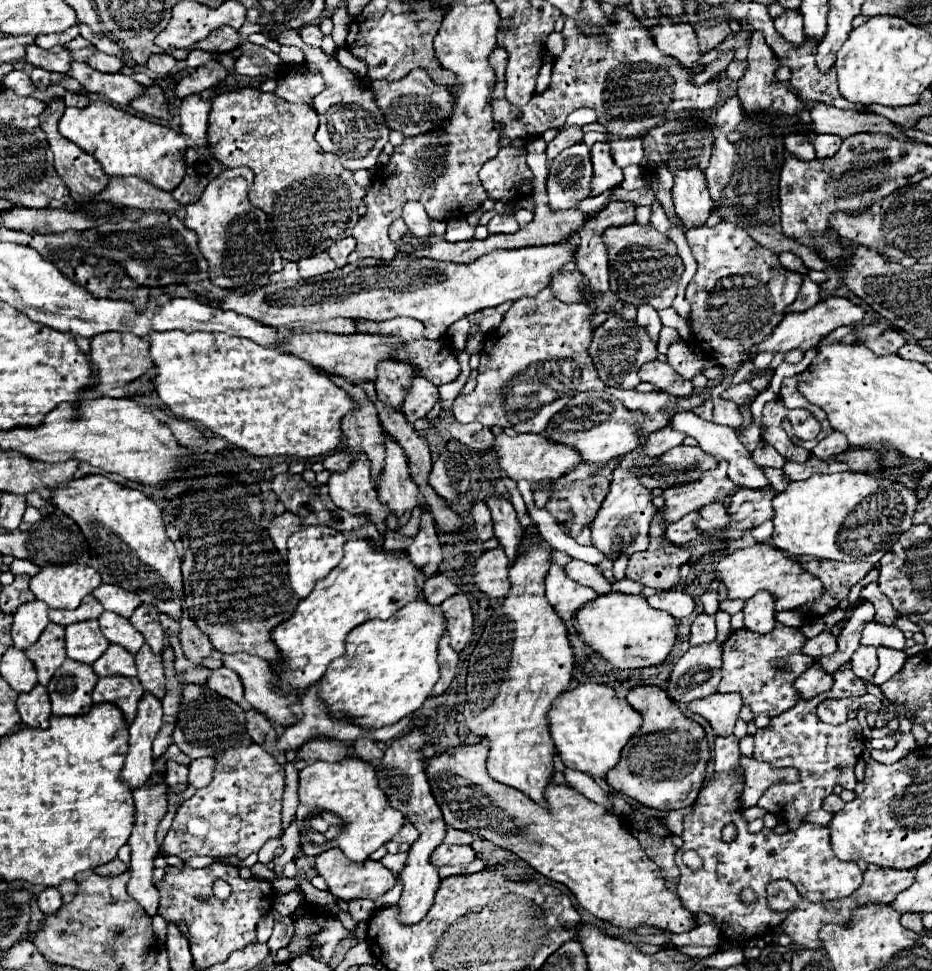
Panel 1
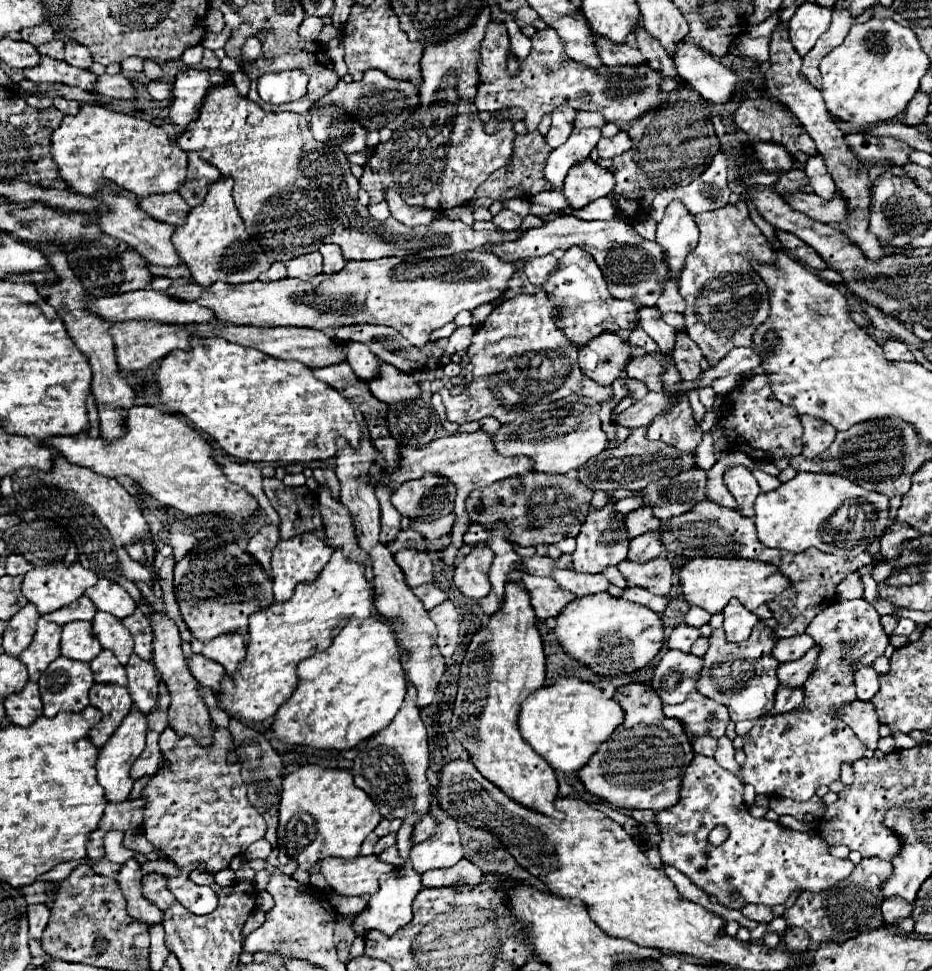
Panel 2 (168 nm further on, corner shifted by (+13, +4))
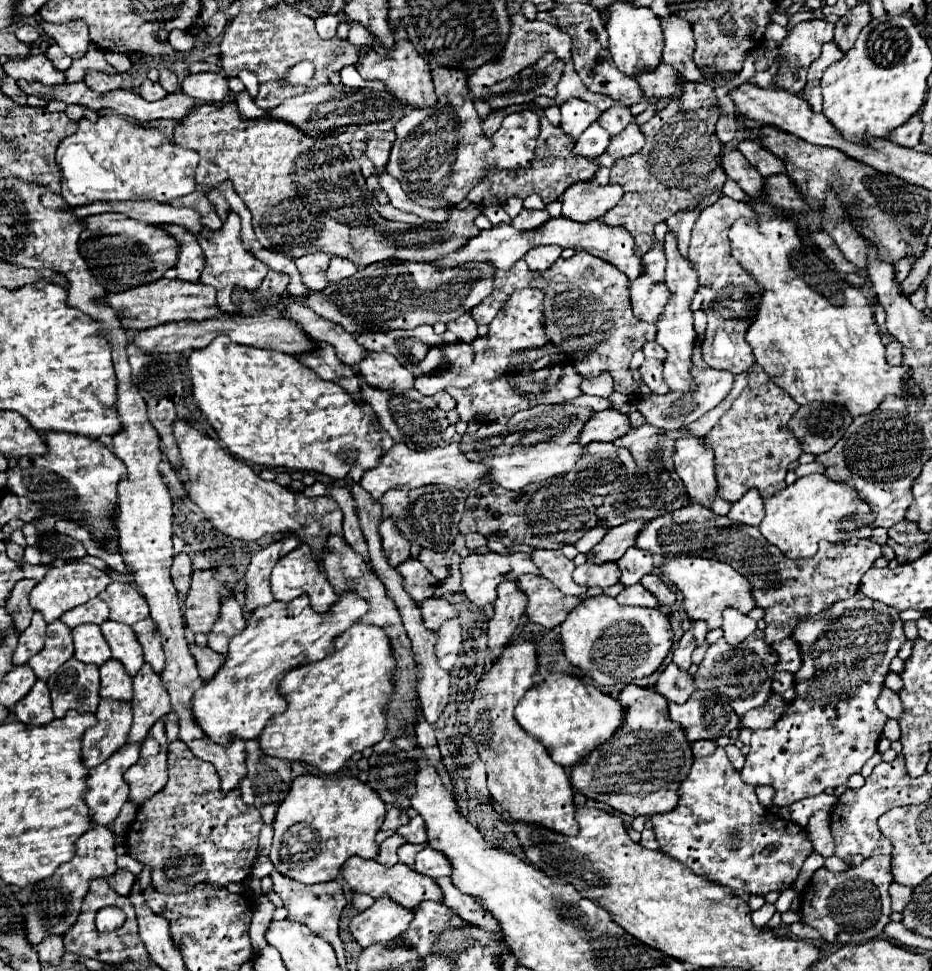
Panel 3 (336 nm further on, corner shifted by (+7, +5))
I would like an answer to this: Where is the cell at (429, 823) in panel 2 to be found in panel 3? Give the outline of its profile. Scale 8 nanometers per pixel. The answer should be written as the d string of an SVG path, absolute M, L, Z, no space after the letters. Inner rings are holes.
M413 815L411 821L399 827L399 835L403 835L409 843L427 843L427 827L421 815Z

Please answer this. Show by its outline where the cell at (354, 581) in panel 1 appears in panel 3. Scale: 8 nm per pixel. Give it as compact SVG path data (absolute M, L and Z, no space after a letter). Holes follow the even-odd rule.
M353 589L341 593L329 611L317 613L307 595L291 603L273 601L251 613L247 627L231 639L225 665L215 679L193 695L193 715L209 739L227 743L229 737L255 739L267 721L287 709L285 695L279 691L281 679L295 667L323 659L335 649L335 639L355 625L369 611L369 603Z

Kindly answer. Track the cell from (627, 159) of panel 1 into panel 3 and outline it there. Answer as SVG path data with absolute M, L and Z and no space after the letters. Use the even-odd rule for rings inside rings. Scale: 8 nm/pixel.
M631 123L619 135L613 135L611 137L611 143L607 147L607 153L613 159L621 159L621 157L629 157L629 155L641 151L643 145L645 145L643 133L639 131L639 127L635 123Z

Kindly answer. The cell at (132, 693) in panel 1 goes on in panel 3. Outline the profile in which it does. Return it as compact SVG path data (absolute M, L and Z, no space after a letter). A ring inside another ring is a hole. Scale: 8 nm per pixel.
M101 699L95 715L99 723L83 735L83 761L87 767L103 763L123 743L127 743L133 721L133 707L129 701Z

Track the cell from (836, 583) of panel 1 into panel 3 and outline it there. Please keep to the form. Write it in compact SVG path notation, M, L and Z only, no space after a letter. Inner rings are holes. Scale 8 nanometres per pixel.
M711 511L711 519L703 519L703 521L685 521L685 523L673 523L669 517L671 515L663 515L667 517L663 523L665 527L659 529L659 519L653 519L649 521L649 525L639 533L639 539L635 541L635 547L639 549L647 549L651 553L661 553L661 555L669 555L669 557L675 557L675 555L695 555L695 557L707 557L707 559L717 559L717 561L725 561L729 563L733 569L737 569L741 575L745 575L749 579L749 583L753 585L753 595L757 599L757 607L763 607L765 609L765 621L767 621L767 627L765 627L765 641L769 645L777 643L777 641L783 641L785 637L789 637L797 623L803 621L803 619L809 619L811 615L819 615L819 611L831 607L833 603L837 603L839 599L849 599L851 595L857 593L859 589L859 581L863 577L863 573L871 567L873 563L873 557L881 557L881 545L873 543L867 539L867 543L859 543L859 545L833 545L833 543L827 543L827 541L821 541L819 543L819 551L809 557L809 559L787 559L775 545L767 543L767 539L763 539L763 535L759 533L757 527L751 527L751 525L741 525L741 523L735 523L731 525L731 521L727 517L721 517L721 515L715 515Z

